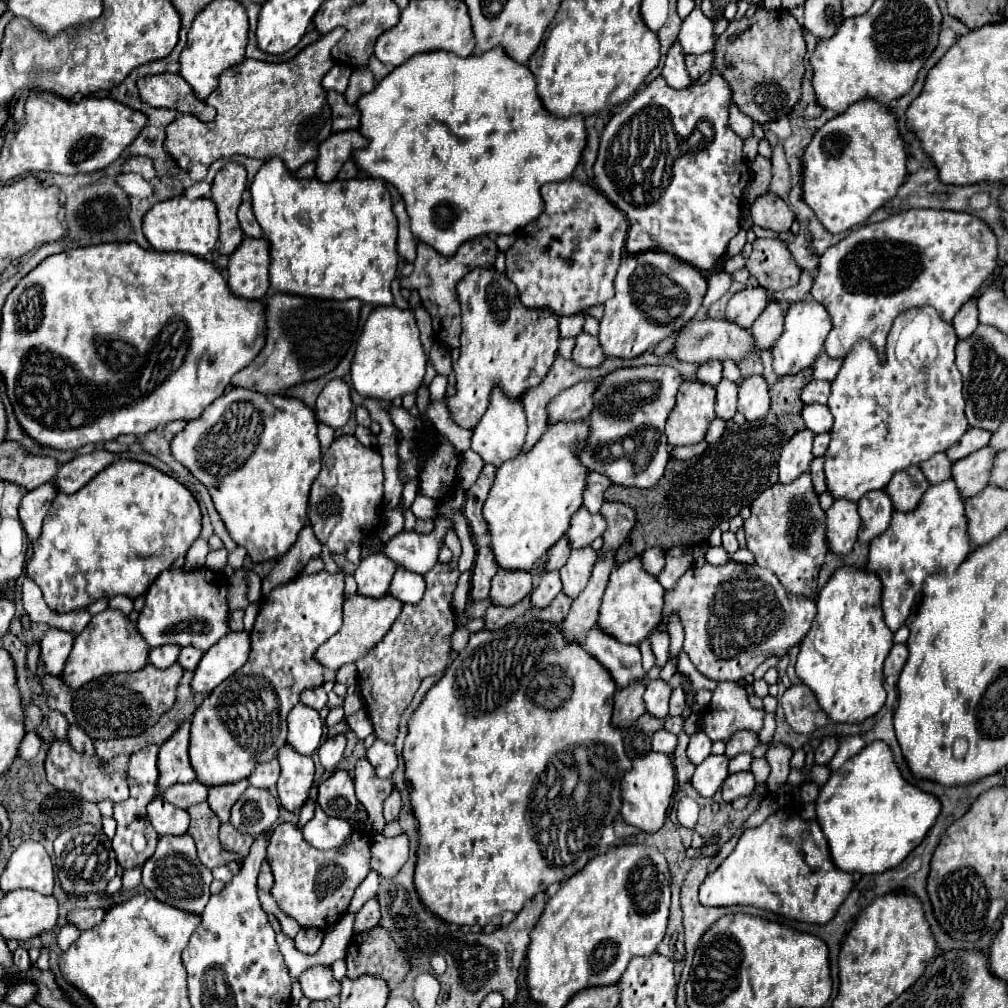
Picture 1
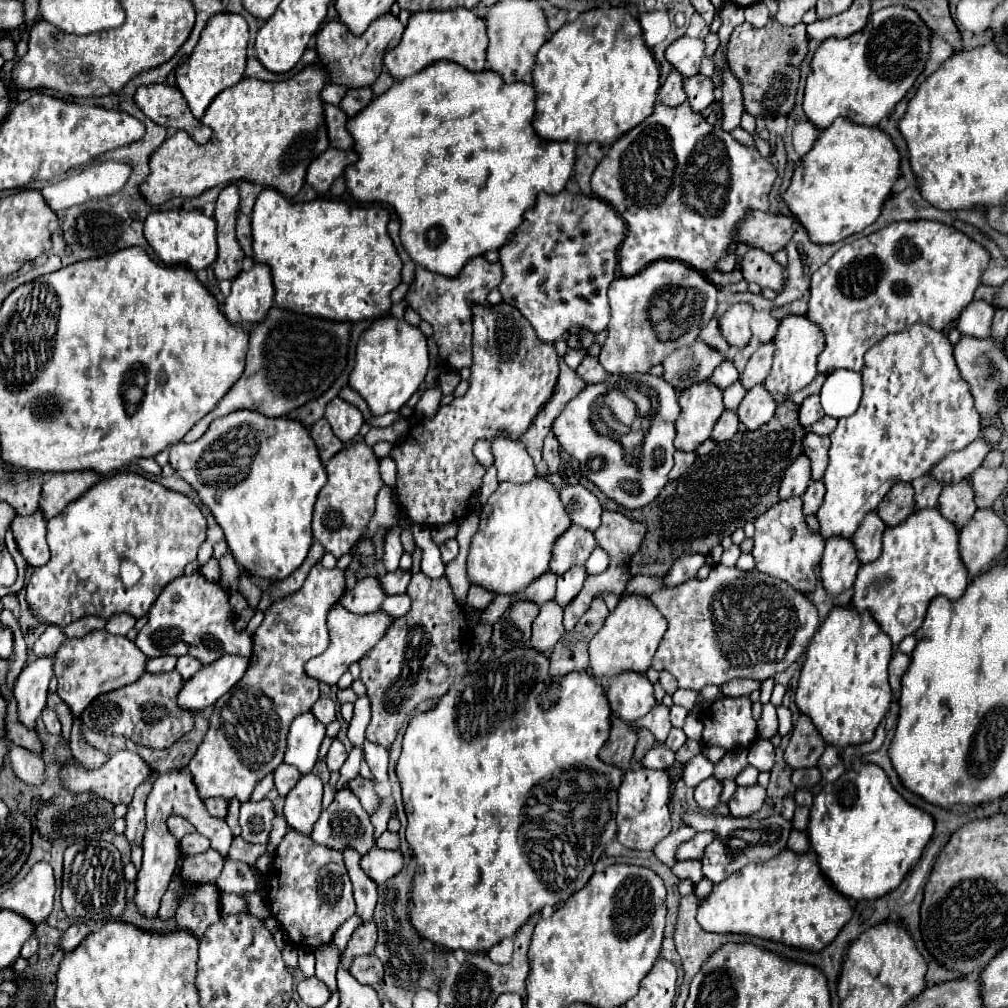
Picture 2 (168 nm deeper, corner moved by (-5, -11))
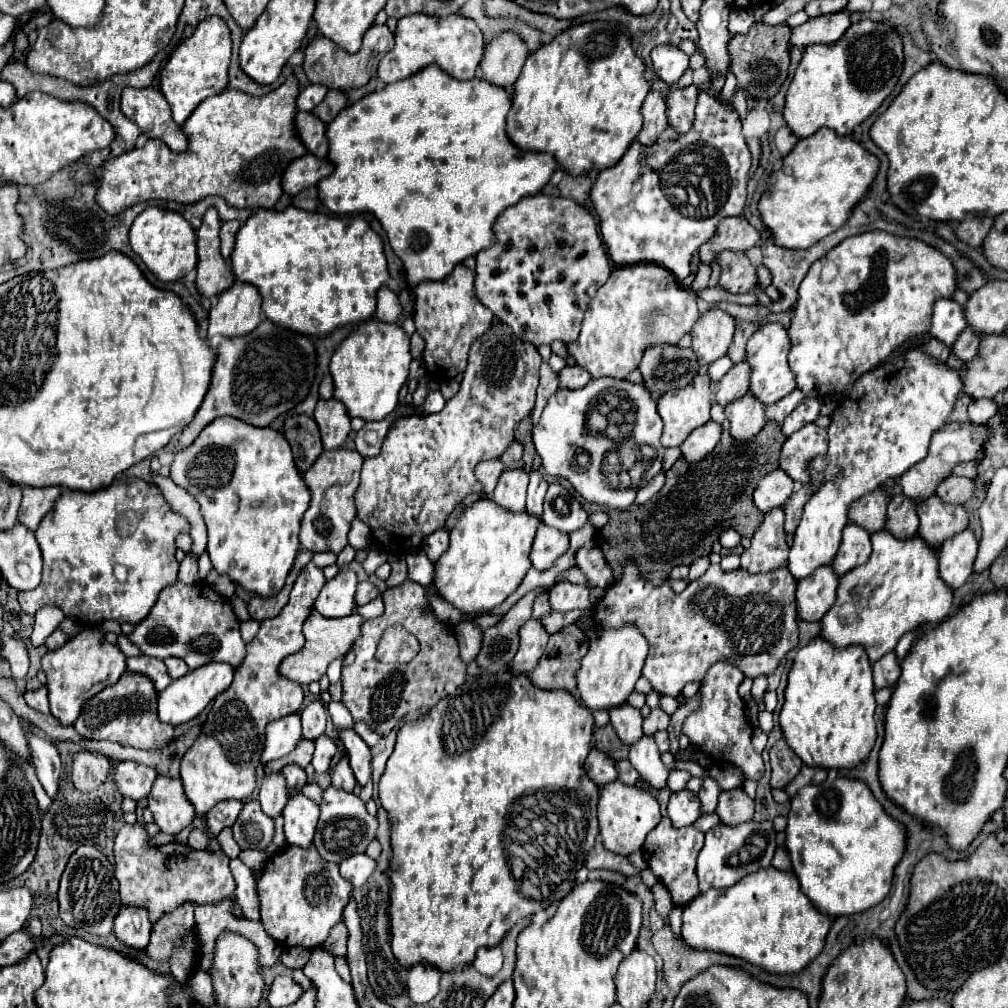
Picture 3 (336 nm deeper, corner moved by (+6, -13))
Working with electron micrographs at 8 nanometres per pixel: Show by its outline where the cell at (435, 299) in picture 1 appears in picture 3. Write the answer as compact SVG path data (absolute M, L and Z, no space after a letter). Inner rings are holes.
M462 263L454 267L454 271L440 281L424 281L414 289L416 305L414 305L414 323L416 331L424 339L424 365L430 375L438 375L442 379L454 379L464 373L470 345L480 339L492 323L492 313L474 297L474 271L464 267Z

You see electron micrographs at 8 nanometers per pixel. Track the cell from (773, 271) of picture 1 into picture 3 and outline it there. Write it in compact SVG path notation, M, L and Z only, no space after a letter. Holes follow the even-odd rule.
M722 251L716 257L720 265L720 281L718 285L730 293L748 293L758 285L756 267L744 253Z

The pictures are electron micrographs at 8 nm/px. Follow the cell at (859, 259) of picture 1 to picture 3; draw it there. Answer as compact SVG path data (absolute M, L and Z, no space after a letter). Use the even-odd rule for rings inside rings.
M870 231L844 239L828 255L814 261L798 287L796 313L788 329L790 353L788 365L796 375L796 387L804 397L824 399L842 387L860 379L866 371L882 365L896 349L908 345L914 337L924 337L930 329L932 307L940 297L952 297L956 289L956 271L952 263L934 247L906 237L894 237L884 231Z

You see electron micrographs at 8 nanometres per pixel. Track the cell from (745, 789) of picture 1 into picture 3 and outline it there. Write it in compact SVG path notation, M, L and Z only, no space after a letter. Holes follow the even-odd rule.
M742 787L722 791L716 813L722 823L726 825L740 825L752 819L754 815L754 801L744 793Z

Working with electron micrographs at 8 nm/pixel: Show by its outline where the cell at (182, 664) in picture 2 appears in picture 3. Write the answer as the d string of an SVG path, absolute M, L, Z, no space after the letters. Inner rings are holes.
M166 657L164 663L166 663L166 667L168 667L168 675L170 675L172 679L180 679L180 677L184 677L184 675L188 673L186 663L184 663L182 659L178 659L178 657Z

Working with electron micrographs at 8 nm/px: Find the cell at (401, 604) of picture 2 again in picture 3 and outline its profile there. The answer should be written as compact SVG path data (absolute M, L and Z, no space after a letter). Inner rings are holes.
M378 597L378 599L372 599L370 603L366 603L366 605L362 605L362 607L358 609L358 613L360 613L364 619L374 619L374 617L382 615L382 611L384 611L384 603L382 603L380 597Z

